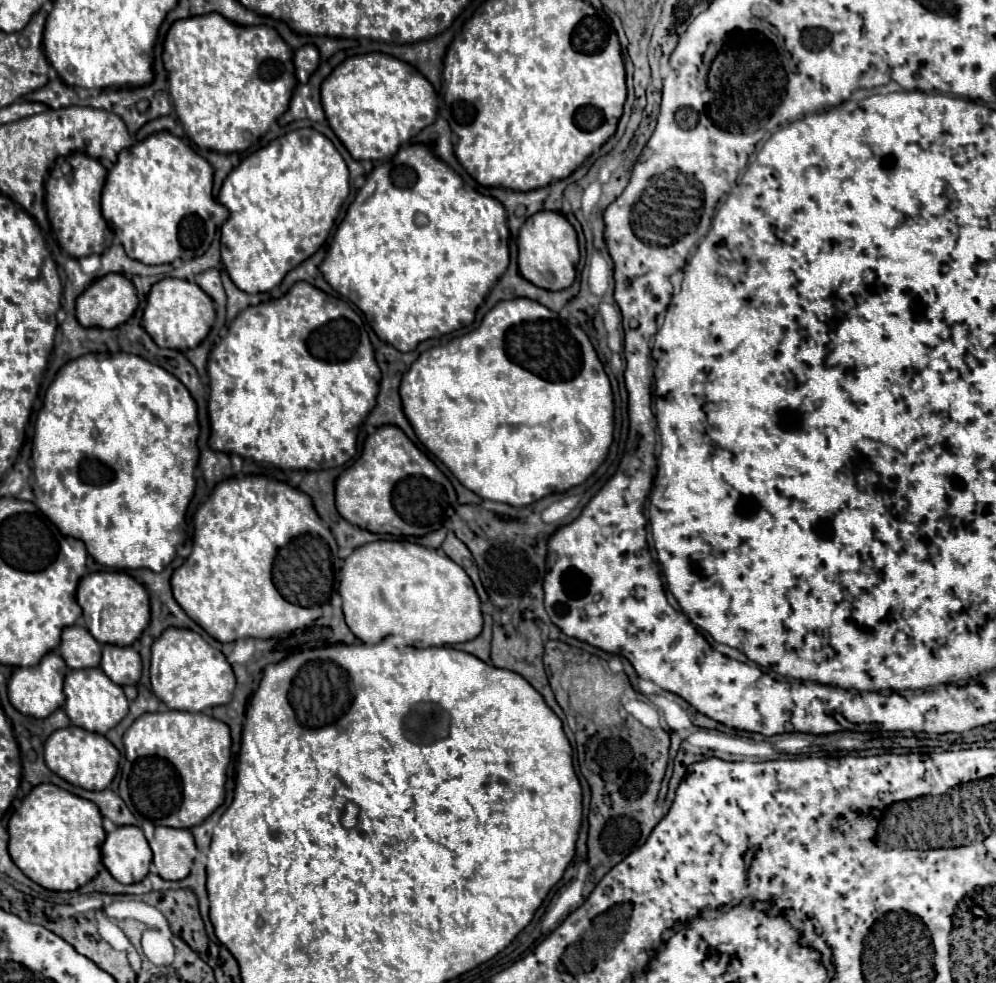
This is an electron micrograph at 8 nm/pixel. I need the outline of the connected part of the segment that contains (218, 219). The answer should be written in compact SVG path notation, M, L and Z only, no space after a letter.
M169 131L153 133L119 153L103 187L101 209L125 253L145 265L203 255L227 217L213 197L213 167Z

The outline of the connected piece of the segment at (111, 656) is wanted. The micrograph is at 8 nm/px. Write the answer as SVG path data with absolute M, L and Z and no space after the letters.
M103 645L101 669L117 685L135 685L141 677L141 655L133 647Z

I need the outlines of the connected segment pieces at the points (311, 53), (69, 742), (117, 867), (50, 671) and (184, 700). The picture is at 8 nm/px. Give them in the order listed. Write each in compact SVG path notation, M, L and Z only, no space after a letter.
M303 45L295 51L295 75L299 83L307 83L311 73L317 69L319 63L319 53L315 45Z
M69 725L65 729L53 731L49 739L45 741L45 763L55 775L59 775L65 781L83 789L101 791L109 787L109 783L113 781L117 773L119 751L113 747L113 743L105 735Z
M123 825L107 835L101 847L101 859L119 883L129 885L141 881L149 873L153 853L143 829Z
M55 651L47 653L37 665L33 667L15 667L9 679L9 701L11 705L31 717L47 717L55 709L59 709L65 703L63 693L63 679L67 673L67 665L63 657Z
M169 627L151 647L151 685L153 693L169 707L169 709L181 709L181 711L203 711L207 707L227 705L233 697L235 689L235 675L231 665L227 663L225 655L211 647L199 633L191 629L177 629Z

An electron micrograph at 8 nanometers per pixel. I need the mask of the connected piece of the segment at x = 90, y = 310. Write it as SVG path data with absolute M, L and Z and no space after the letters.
M109 273L93 281L75 305L77 321L83 327L113 329L125 323L137 309L133 283L121 273Z

